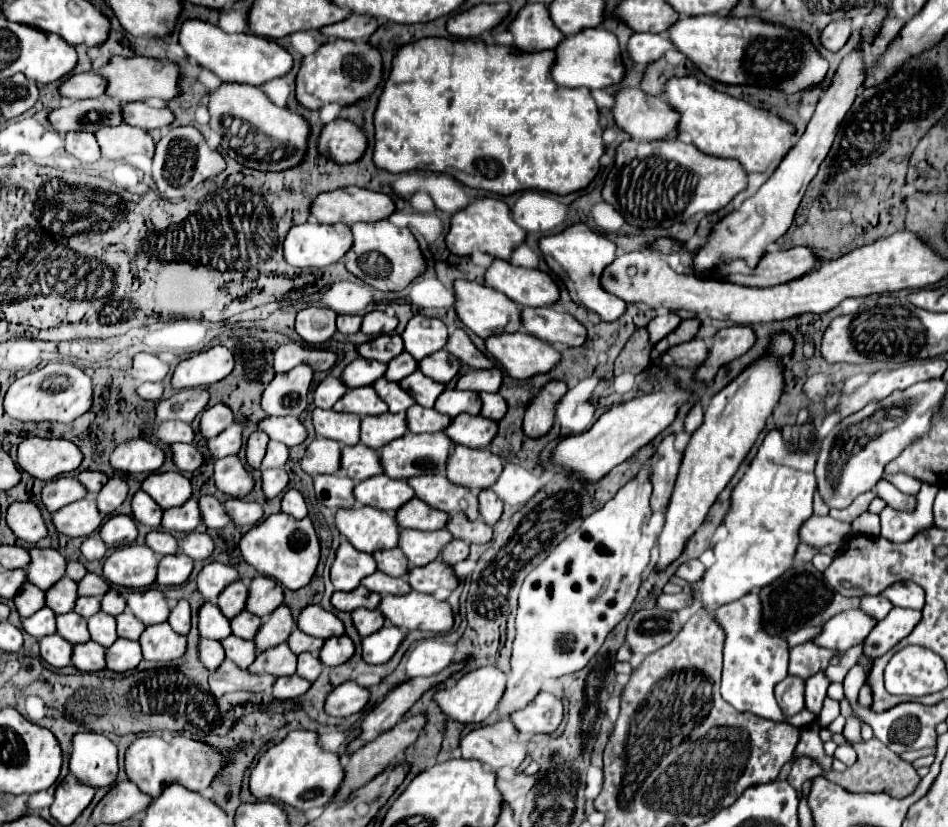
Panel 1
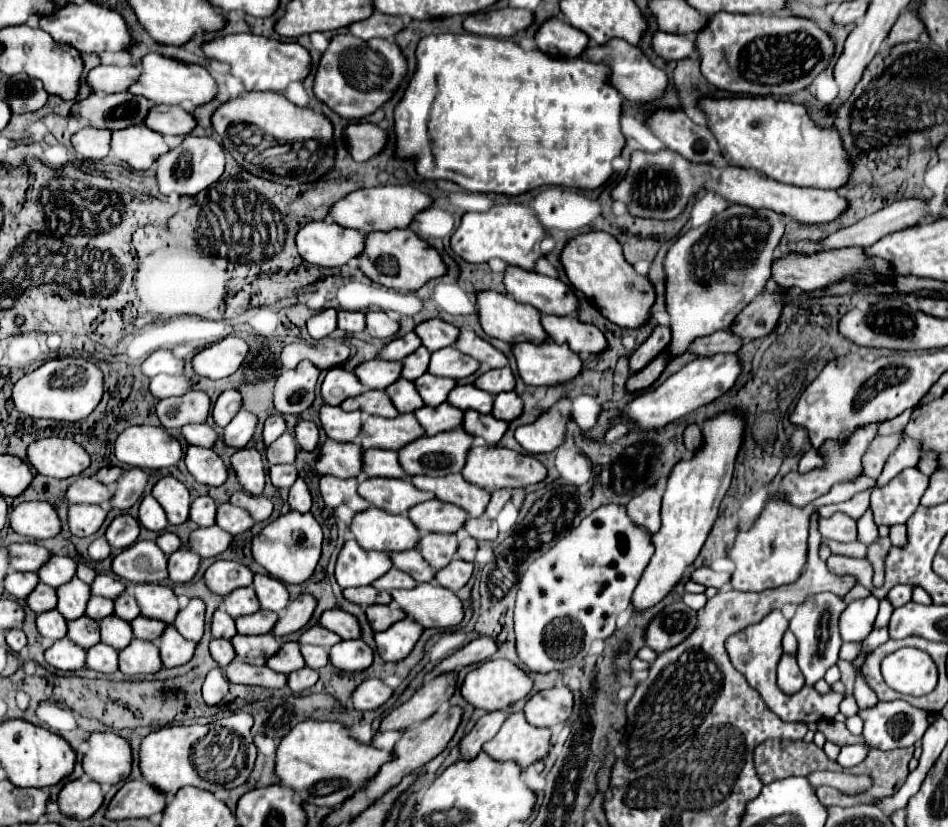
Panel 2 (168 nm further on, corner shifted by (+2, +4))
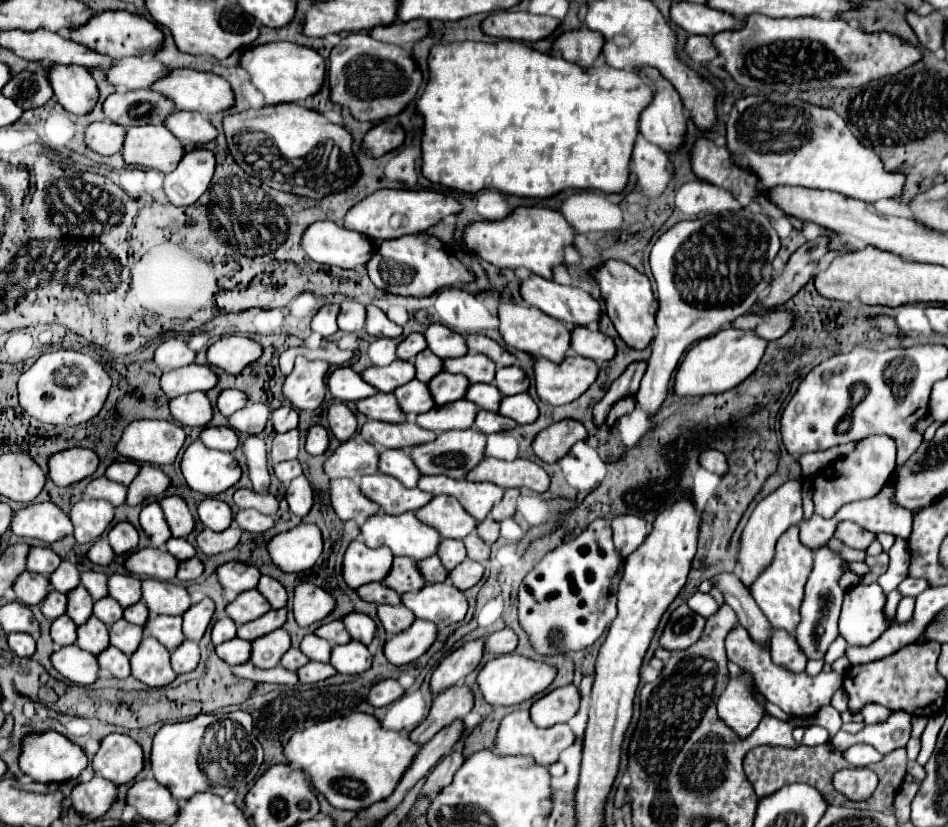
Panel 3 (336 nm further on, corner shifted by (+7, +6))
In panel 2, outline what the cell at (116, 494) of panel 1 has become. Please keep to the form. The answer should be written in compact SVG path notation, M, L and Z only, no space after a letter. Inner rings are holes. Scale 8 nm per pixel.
M124 469L122 477L116 483L116 491L112 497L112 507L130 509L136 501L142 499L142 493L148 485L148 475L142 469Z

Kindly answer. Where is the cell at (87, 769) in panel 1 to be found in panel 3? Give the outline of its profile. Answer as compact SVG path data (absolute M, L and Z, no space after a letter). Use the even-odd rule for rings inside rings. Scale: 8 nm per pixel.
M107 735L95 753L93 771L115 785L129 783L143 769L143 751L129 735Z

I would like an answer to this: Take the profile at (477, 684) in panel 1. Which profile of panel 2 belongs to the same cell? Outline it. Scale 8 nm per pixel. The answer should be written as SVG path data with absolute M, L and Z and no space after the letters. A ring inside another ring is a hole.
M490 659L480 663L474 671L470 671L462 683L462 695L468 703L472 703L476 709L482 711L498 711L504 709L520 699L524 699L530 689L532 689L534 681L528 677L526 671L522 671L518 665L514 665L508 659Z

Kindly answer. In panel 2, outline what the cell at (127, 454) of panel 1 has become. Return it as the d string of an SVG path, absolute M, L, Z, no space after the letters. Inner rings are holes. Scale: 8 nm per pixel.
M134 425L116 439L116 459L140 469L172 467L182 457L182 445L164 427Z

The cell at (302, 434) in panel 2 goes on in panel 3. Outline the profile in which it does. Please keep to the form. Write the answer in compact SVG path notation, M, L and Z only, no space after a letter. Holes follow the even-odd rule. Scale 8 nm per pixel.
M313 425L307 429L307 435L305 435L305 451L309 455L321 455L329 445L329 437L327 437L327 431L325 427L321 425Z

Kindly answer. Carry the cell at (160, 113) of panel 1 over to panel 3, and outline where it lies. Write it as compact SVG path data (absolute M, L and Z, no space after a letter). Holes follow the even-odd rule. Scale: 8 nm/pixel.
M173 109L165 123L163 123L175 137L189 145L205 145L217 137L215 127L209 123L209 117L193 113L193 111L179 111Z

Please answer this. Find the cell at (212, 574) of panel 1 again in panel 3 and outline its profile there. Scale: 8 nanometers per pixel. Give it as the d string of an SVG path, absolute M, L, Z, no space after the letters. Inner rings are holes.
M223 563L217 567L217 579L221 583L223 589L231 589L235 593L253 589L259 581L261 573L253 567L253 565L245 565L245 563Z

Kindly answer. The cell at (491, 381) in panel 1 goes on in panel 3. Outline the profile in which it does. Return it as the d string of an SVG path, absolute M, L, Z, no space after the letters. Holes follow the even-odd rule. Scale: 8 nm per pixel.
M511 365L511 367L497 369L495 385L503 395L517 395L517 393L527 391L529 379L523 375L523 371L517 365Z

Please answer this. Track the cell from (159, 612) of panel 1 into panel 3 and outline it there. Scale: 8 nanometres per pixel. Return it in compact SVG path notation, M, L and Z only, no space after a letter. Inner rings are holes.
M155 579L141 581L141 601L147 605L149 613L183 615L191 607L189 593L185 587L173 583L161 583Z

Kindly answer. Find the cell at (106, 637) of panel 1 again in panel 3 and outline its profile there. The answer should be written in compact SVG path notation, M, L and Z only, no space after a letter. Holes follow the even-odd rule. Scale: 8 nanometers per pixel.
M121 619L121 621L115 621L113 625L109 625L109 639L111 639L113 647L131 655L139 647L139 641L143 639L143 631L139 625L131 625Z

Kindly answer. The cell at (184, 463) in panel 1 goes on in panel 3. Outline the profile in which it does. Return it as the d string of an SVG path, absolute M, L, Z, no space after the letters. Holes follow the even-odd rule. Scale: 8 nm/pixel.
M195 441L185 449L181 457L181 471L187 485L207 497L219 495L241 477L241 469L231 453L211 451L201 441Z

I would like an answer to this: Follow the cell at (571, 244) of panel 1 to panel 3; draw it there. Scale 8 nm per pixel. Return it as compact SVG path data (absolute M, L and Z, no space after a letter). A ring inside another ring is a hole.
M607 259L599 267L589 269L589 275L597 281L601 297L605 301L607 315L611 323L615 325L617 333L627 345L633 345L633 349L643 349L651 343L655 337L655 313L657 313L657 301L651 291L651 283L645 273L639 273L635 267L631 267L625 261Z

